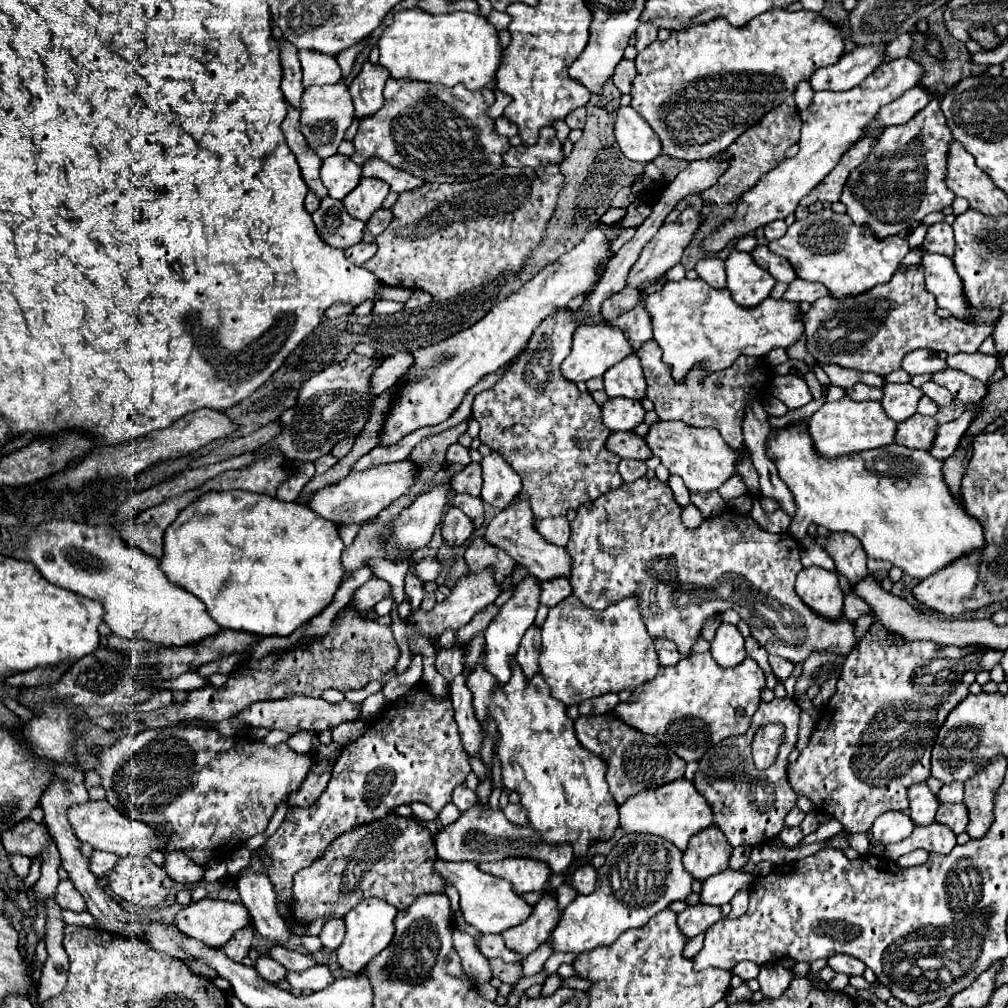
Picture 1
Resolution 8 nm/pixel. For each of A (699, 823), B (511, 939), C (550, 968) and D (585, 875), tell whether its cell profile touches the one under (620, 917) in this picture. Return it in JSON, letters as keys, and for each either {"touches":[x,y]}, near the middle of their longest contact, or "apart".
{"A":{"touches":[659,836]},"B":{"touches":[556,926]},"C":{"touches":[566,952]},"D":{"touches":[595,887]}}

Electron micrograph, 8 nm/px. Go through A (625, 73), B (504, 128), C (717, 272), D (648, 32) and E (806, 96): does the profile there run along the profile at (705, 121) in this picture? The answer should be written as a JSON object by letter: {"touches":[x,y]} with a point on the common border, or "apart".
{"A":{"touches":[634,76]},"B":"apart","C":"apart","D":{"touches":[648,46]},"E":{"touches":[797,85]}}

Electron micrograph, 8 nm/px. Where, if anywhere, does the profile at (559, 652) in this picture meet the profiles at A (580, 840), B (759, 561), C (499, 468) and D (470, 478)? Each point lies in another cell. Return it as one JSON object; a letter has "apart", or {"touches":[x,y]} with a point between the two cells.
{"A":{"touches":[550,691]},"B":{"touches":[615,603]},"C":"apart","D":"apart"}

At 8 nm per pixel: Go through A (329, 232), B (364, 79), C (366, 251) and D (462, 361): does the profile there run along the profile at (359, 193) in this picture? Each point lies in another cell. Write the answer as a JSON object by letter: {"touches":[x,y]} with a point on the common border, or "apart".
{"A":{"touches":[350,214]},"B":"apart","C":"apart","D":"apart"}

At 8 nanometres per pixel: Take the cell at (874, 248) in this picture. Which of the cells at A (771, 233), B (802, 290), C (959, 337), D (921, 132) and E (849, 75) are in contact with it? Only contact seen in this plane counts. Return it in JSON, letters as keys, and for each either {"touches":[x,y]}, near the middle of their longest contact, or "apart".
{"A":{"touches":[780,237]},"B":{"touches":[817,282]},"C":{"touches":[866,290]},"D":{"touches":[868,228]},"E":"apart"}

